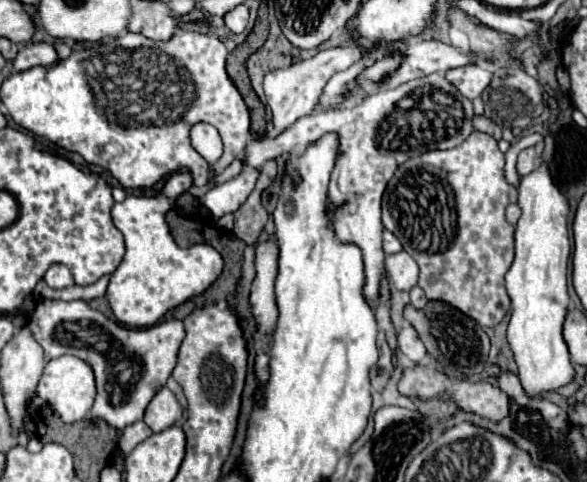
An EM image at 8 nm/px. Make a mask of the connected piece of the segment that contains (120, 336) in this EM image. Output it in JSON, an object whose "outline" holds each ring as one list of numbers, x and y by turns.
{"outline":[[42,299,36,305,34,313,30,315,28,329,32,337,42,345,42,349,46,349,46,359,74,355,84,359,94,369,98,395,88,417,90,421,102,419,116,429,124,429,126,425,132,425,144,417,150,399,158,389,166,385,176,365,180,343,186,335,184,323,180,319,162,321,146,329,128,329,108,319,100,311,94,311,86,301,52,299]]}

